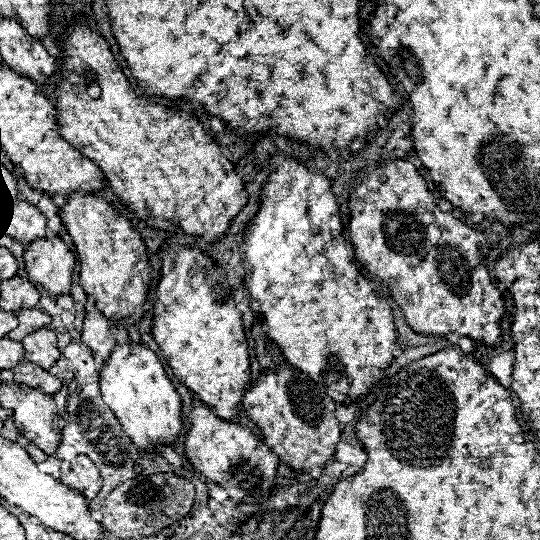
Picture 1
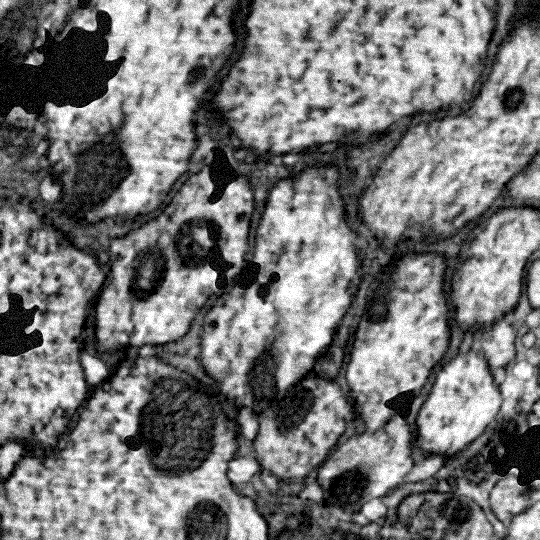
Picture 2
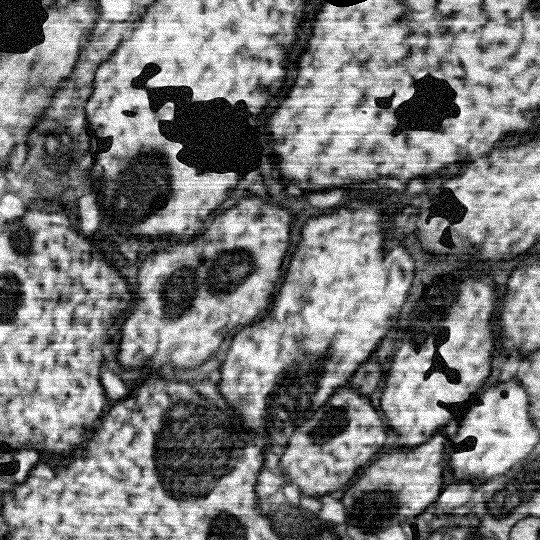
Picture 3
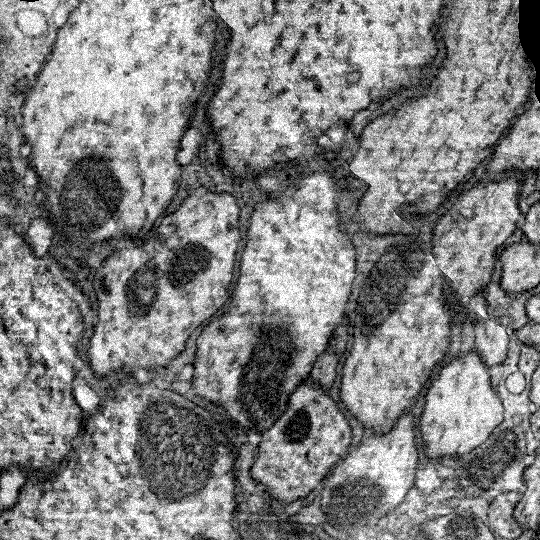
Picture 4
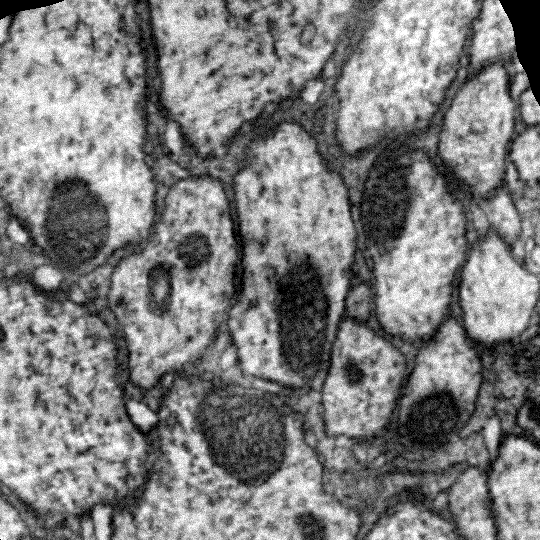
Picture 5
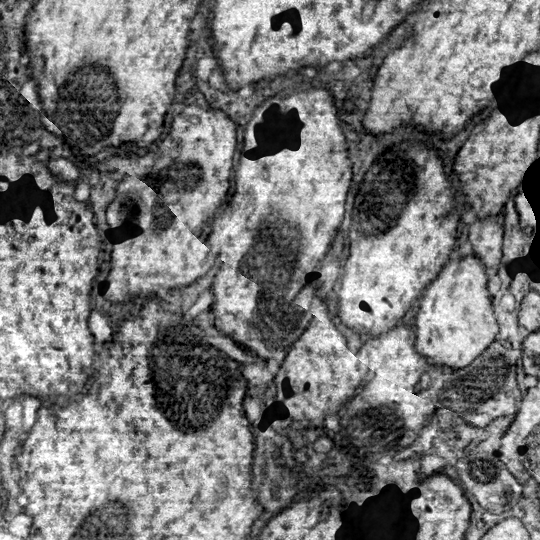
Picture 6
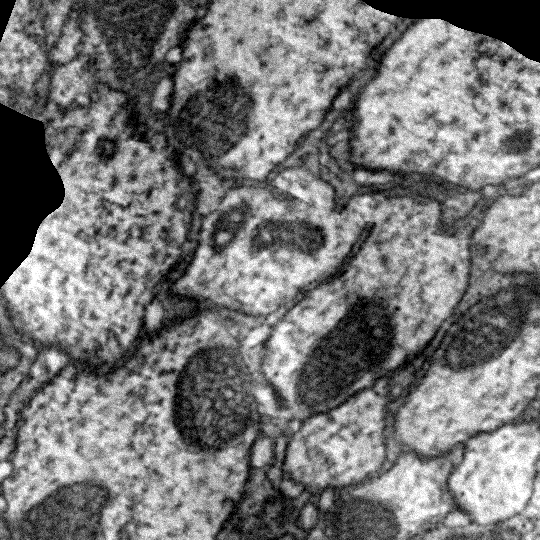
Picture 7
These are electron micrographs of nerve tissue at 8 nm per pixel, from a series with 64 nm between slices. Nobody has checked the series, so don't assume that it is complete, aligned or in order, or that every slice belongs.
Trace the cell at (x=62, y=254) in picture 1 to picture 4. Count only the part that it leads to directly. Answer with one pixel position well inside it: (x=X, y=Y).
(x=524, y=265)

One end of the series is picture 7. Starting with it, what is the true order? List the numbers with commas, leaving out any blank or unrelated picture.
7, 6, 5, 4, 3, 2, 1

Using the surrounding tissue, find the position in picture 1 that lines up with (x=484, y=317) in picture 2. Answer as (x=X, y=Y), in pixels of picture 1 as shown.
(x=112, y=296)

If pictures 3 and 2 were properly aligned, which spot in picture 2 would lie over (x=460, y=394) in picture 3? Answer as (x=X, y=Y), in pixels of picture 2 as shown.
(x=426, y=361)

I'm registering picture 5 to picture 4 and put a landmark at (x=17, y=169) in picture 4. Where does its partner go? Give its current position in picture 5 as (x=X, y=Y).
(x=0, y=230)

